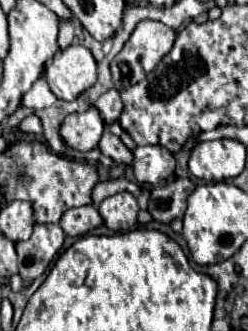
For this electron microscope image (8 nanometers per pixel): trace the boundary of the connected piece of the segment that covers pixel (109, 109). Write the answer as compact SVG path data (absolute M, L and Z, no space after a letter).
M110 89L108 93L100 95L94 105L98 107L98 111L100 111L106 125L118 121L120 113L122 113L122 99L120 99L120 93L116 89Z

